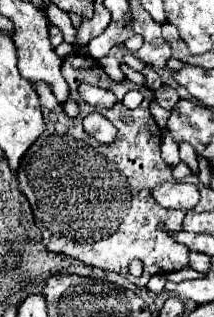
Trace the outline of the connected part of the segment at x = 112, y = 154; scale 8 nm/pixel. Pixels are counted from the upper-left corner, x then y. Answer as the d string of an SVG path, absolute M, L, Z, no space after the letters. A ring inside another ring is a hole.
M65 62L63 76L71 90L69 98L79 102L79 110L81 82L111 90L117 96L117 104L111 110L97 112L101 112L117 130L121 130L121 140L115 140L111 144L89 140L89 134L83 130L81 120L95 110L81 110L79 116L71 120L63 114L63 106L57 104L49 86L41 82L35 84L47 130L21 160L17 180L31 204L33 218L43 232L45 246L51 252L73 256L87 266L117 272L129 278L135 286L145 286L153 274L169 274L187 268L189 248L175 242L169 232L157 230L159 222L165 222L171 232L181 232L181 224L187 212L161 208L151 196L151 188L155 184L173 180L171 166L163 162L159 152L161 128L149 126L153 120L149 112L149 104L155 98L153 92L129 80L125 80L123 84L115 84L99 66L75 68L71 62ZM129 90L139 90L143 94L143 102L135 110L127 110L121 102L121 98ZM135 258L145 264L145 272L141 278L133 278L127 268L129 262Z

